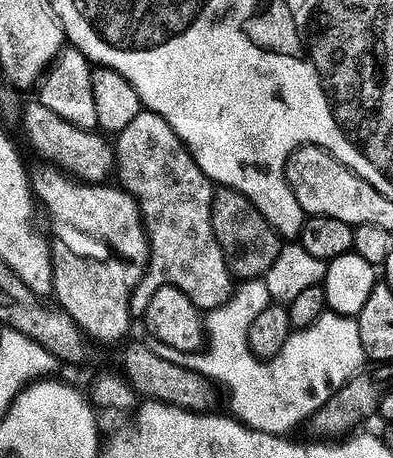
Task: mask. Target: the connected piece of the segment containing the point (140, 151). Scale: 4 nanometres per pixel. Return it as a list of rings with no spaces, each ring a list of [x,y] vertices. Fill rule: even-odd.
[[[140,113],[126,131],[118,134],[114,144],[119,188],[136,200],[148,231],[148,274],[139,278],[132,293],[133,314],[143,315],[150,299],[167,285],[185,293],[198,310],[222,307],[232,298],[234,278],[214,235],[212,212],[217,186],[198,167],[194,155],[162,115]]]

